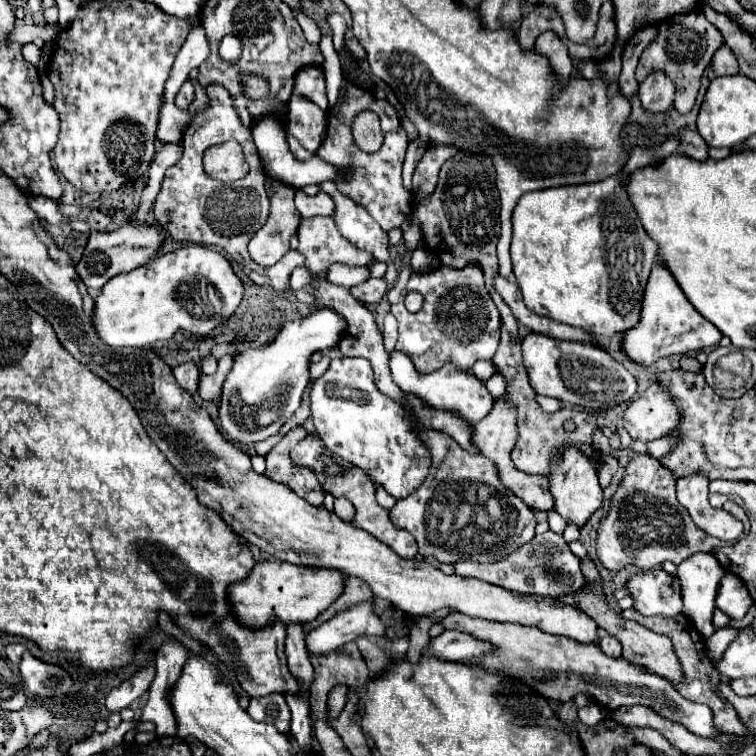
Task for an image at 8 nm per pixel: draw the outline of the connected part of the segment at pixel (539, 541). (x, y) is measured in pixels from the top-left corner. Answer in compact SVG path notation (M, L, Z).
M551 530L545 534L537 534L531 542L519 546L517 550L513 550L507 558L499 562L481 564L471 560L461 560L461 562L455 562L453 568L455 568L455 574L459 576L473 576L519 594L539 594L539 596L561 598L565 594L575 594L587 588L587 580L581 572L581 560L569 550L563 536Z

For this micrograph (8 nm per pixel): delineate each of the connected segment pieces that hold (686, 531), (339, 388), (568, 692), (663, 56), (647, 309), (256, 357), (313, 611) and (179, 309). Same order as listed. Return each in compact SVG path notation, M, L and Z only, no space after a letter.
M635 454L635 458L627 466L621 486L617 488L617 492L611 500L609 514L601 520L601 528L597 532L597 554L605 568L621 570L627 564L635 564L641 570L651 570L655 566L661 566L665 560L669 560L673 564L681 564L685 558L689 558L695 552L711 552L725 544L719 538L715 538L695 526L689 512L685 512L677 502L675 482L677 482L677 476L669 468L661 466L659 460L655 460L649 454Z
M335 358L329 370L315 380L311 390L311 416L315 432L327 450L353 466L359 466L373 482L381 484L397 500L417 492L429 476L431 452L419 438L415 424L451 436L465 452L479 454L471 436L473 426L449 410L427 406L417 396L405 394L409 408L387 398L373 382L371 364L365 358Z
M451 612L443 620L439 620L445 628L459 628L463 632L475 634L481 640L489 640L495 646L493 654L487 654L485 658L473 658L467 664L481 664L489 670L499 670L509 676L519 678L527 686L535 688L541 696L555 702L567 702L577 692L585 692L597 700L599 706L605 706L607 710L617 710L621 706L633 706L643 704L651 710L655 710L659 716L677 722L685 726L689 732L699 734L701 738L715 740L719 738L719 730L713 726L713 712L705 704L695 704L685 700L675 686L655 674L641 670L639 666L627 662L625 658L611 658L603 654L599 644L589 642L575 642L567 636L553 636L545 634L539 628L529 628L521 624L503 624L503 622L489 622L481 618L467 618L465 614Z
M699 10L665 18L659 24L659 38L655 38L655 42L647 50L643 50L643 54L639 58L637 82L641 82L641 78L647 76L651 70L667 72L669 78L677 86L675 110L681 114L687 114L687 112L691 112L691 108L695 104L701 74L711 64L711 58L721 44L723 44L723 36L719 34L719 30L711 22L707 22L707 18Z
M657 262L645 286L639 322L637 326L623 332L621 350L627 360L631 360L635 366L645 368L667 356L713 348L719 344L721 336L723 334L719 334L719 330L691 306L669 268L663 262Z
M315 310L305 318L287 322L273 342L257 350L243 350L235 354L233 368L223 382L221 396L221 426L231 440L253 444L275 436L281 426L297 412L301 406L303 390L311 380L309 364L311 356L319 350L337 346L341 334L347 332L345 318L333 310Z
M281 560L259 562L247 580L229 586L229 606L245 626L265 626L279 618L287 622L311 622L343 594L343 574L329 568L295 566Z
M189 244L175 252L163 254L161 258L153 260L145 266L139 266L131 272L113 276L101 290L101 294L95 300L91 322L101 342L113 348L133 346L143 348L153 342L167 342L173 338L175 330L187 330L195 336L209 334L217 324L225 322L239 306L243 296L243 284L235 276L229 260L219 254L217 250L211 250L207 246Z

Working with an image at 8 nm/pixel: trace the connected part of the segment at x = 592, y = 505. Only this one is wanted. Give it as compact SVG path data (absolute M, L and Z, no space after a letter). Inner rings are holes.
M567 448L563 452L563 458L555 462L555 474L551 474L549 478L549 486L559 516L563 516L567 522L577 524L579 528L583 528L589 516L603 506L603 488L599 486L597 472L591 470L591 462L587 462L587 458L583 458L583 454L579 454L579 450L575 448Z

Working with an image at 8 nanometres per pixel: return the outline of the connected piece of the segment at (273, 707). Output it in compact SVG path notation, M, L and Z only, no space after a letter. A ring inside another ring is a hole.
M269 694L269 696L261 696L261 698L251 698L247 712L257 722L273 724L281 734L289 732L291 712L289 712L289 706L287 706L283 694Z

